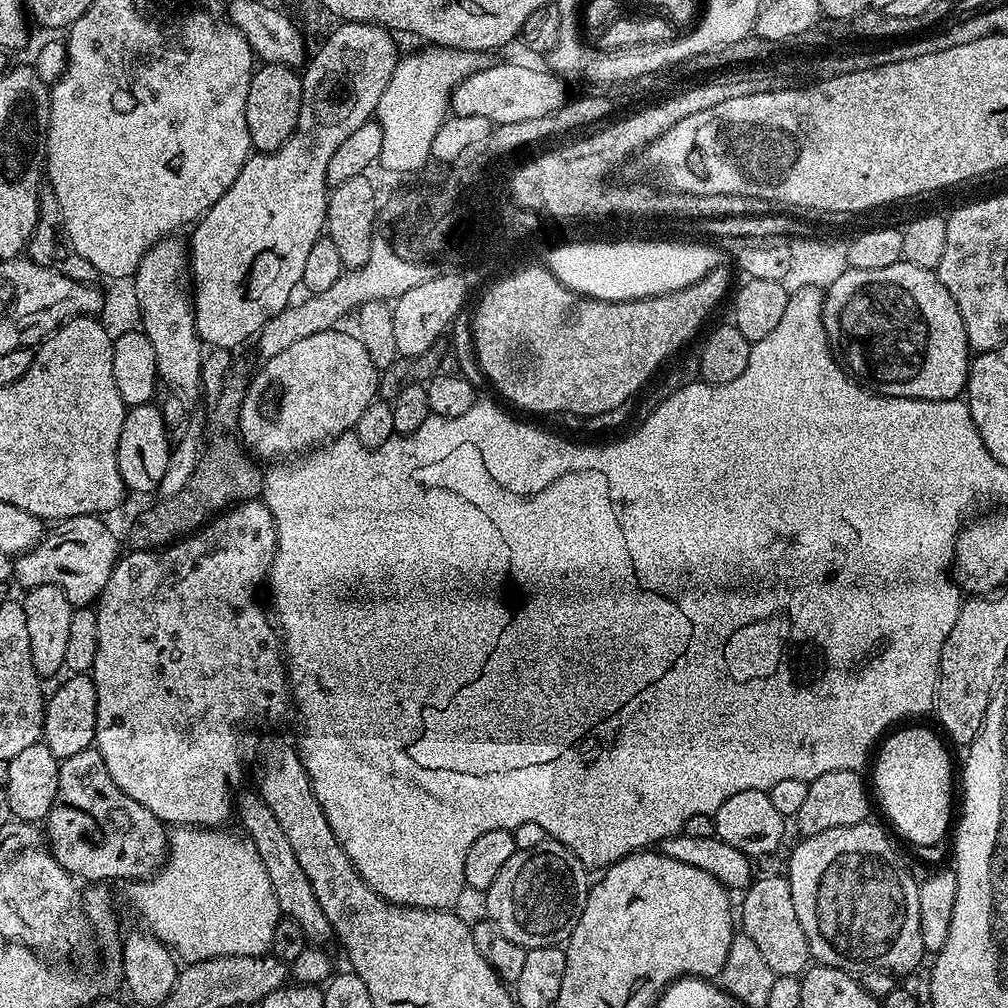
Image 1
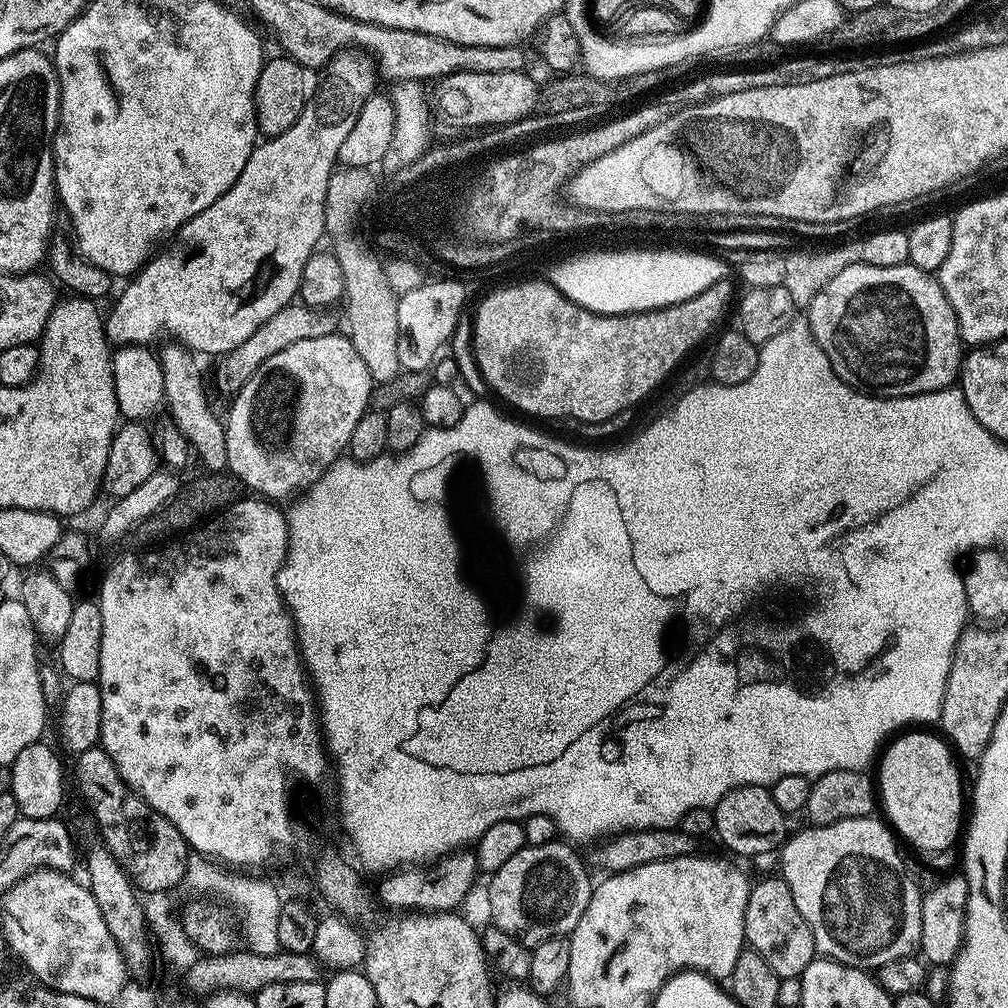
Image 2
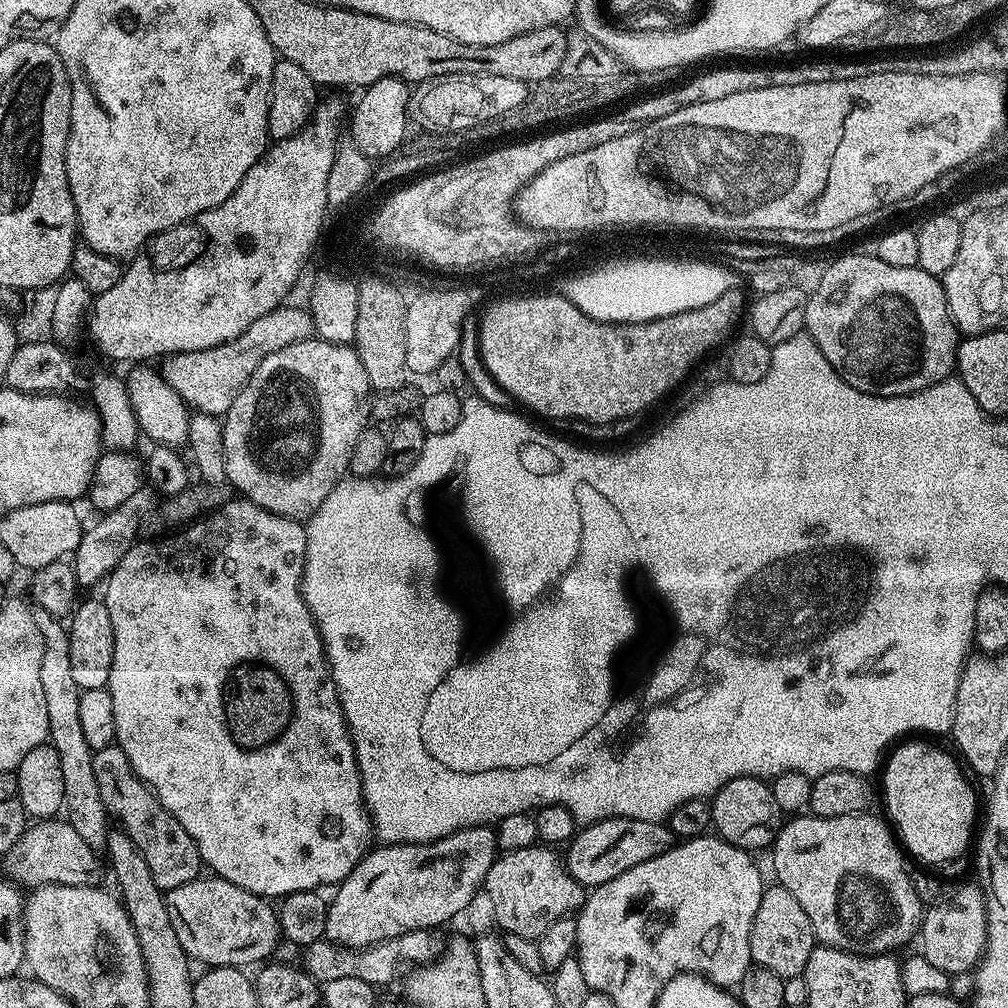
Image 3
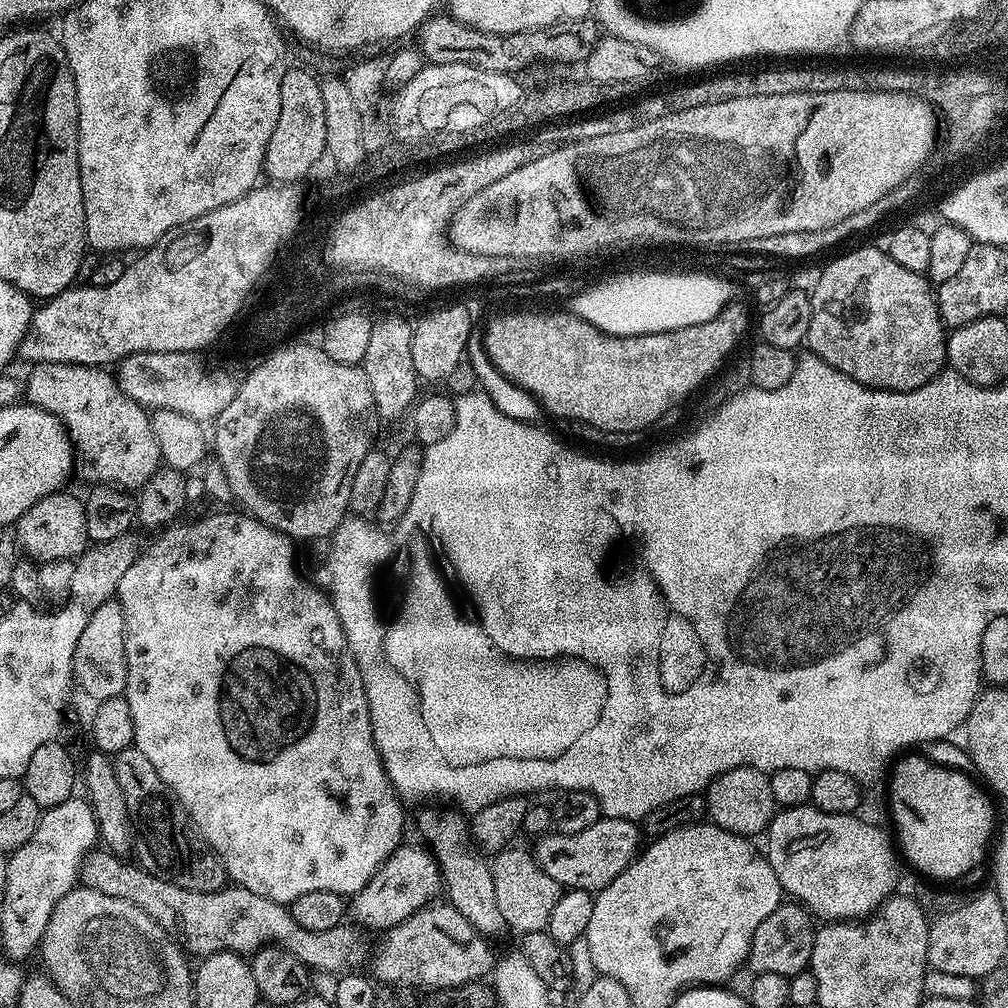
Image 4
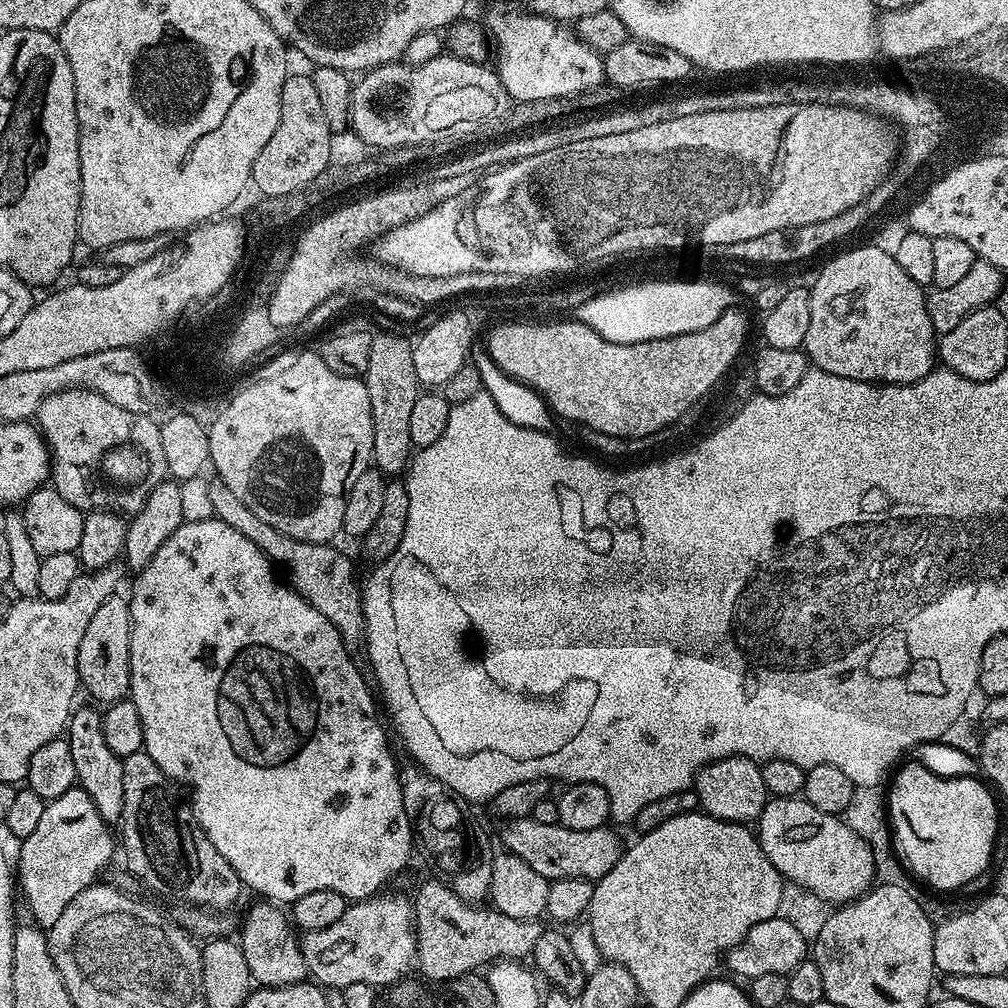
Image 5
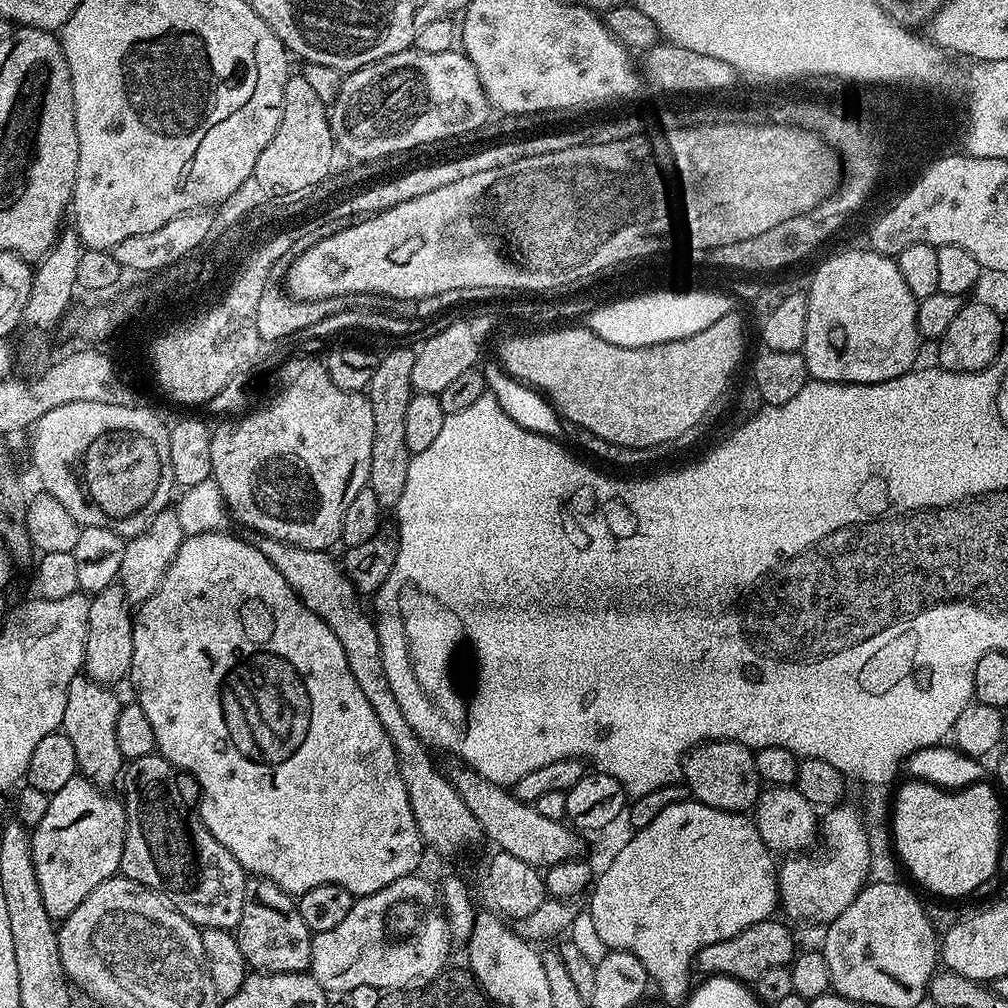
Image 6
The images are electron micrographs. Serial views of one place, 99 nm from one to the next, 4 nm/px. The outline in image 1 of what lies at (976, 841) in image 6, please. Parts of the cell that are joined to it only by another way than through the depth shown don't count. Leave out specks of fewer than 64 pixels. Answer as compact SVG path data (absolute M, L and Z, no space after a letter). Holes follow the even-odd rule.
M908 726L897 727L891 734L883 737L871 765L871 783L874 785L875 799L876 796L880 799L897 834L912 844L928 848L931 844L938 843L947 832L949 835L950 825L954 820L952 760L948 757L949 745L943 739L940 741L930 729L904 727Z

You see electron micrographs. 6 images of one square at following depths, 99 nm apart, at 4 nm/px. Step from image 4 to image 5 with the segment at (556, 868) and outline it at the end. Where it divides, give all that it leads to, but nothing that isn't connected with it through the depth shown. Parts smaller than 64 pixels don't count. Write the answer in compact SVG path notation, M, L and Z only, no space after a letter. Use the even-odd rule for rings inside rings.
M512 818L504 828L504 845L526 866L538 870L542 878L550 882L562 878L582 878L598 881L603 878L619 862L622 855L622 843L611 832L611 827L605 826L594 830L570 830L563 824L539 824L531 818Z

